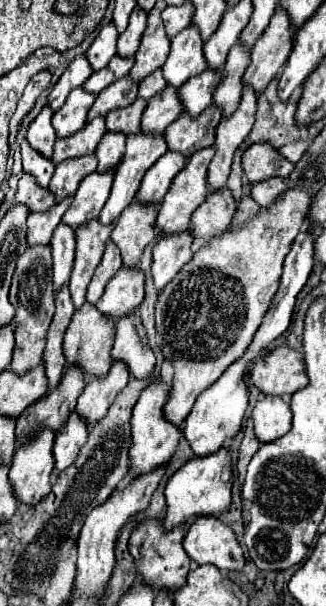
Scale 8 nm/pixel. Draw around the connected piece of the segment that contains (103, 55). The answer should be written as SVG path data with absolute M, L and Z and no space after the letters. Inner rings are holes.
M109 23L101 29L101 33L95 37L93 45L89 47L89 51L85 53L89 65L93 71L99 71L103 67L107 67L109 59L115 55L115 45L117 45L117 37L119 33L115 31L115 25Z

